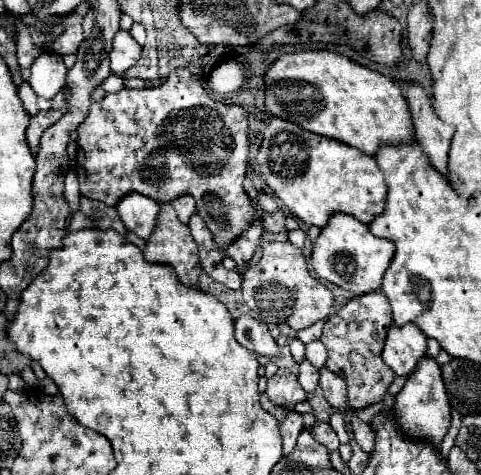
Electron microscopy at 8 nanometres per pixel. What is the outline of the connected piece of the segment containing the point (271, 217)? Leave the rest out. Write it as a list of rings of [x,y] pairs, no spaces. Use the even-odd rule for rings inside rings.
[[[278,210],[278,212],[274,212],[274,214],[264,214],[264,226],[266,226],[266,230],[270,230],[270,232],[274,232],[274,234],[278,234],[278,232],[286,232],[286,216],[284,216],[284,212],[282,210]]]

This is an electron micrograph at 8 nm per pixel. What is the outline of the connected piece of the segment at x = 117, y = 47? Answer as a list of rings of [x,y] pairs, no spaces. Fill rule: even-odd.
[[[118,30],[114,36],[114,42],[112,42],[112,50],[110,50],[112,74],[122,74],[130,66],[134,66],[136,60],[140,58],[140,52],[142,52],[142,48],[132,38],[130,30]]]

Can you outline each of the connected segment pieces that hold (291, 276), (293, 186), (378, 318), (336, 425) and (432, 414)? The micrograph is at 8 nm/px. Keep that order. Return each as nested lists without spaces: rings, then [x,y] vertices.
[[[288,240],[262,244],[262,262],[250,270],[250,276],[244,276],[242,296],[246,306],[256,312],[252,316],[272,324],[286,322],[292,330],[302,330],[322,318],[328,318],[334,306],[332,292],[312,278],[302,250],[292,246]]]
[[[270,118],[264,128],[256,162],[262,180],[272,188],[280,202],[302,222],[324,228],[334,212],[346,212],[368,224],[384,210],[386,182],[376,160],[358,148],[326,136],[302,130],[298,124]]]
[[[380,290],[354,296],[334,316],[326,320],[320,338],[328,350],[326,368],[344,378],[344,382],[348,384],[348,404],[356,410],[378,402],[396,378],[396,374],[380,358],[384,338],[390,326],[392,326],[390,302],[386,302],[386,296]]]
[[[335,412],[329,421],[330,426],[336,432],[339,441],[342,445],[349,442],[349,434],[346,429],[342,415],[339,412]]]
[[[426,356],[418,364],[418,368],[412,370],[404,388],[396,394],[394,416],[398,418],[398,428],[410,438],[424,438],[424,440],[428,438],[434,446],[440,446],[450,426],[450,402],[446,396],[446,388],[440,374],[440,364],[436,362],[436,358]]]

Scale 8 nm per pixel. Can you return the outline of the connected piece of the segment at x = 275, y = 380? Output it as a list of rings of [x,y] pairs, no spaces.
[[[280,368],[272,378],[268,378],[266,394],[278,406],[290,406],[290,404],[306,402],[304,388],[300,386],[298,378],[286,368]]]

